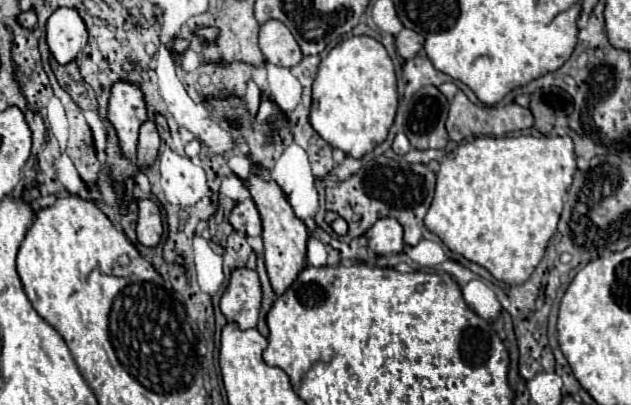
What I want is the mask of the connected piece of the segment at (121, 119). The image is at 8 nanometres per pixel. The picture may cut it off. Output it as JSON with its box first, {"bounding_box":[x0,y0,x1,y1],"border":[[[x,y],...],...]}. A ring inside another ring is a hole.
{"bounding_box":[108,80,146,160],"border":[[[126,80],[112,84],[108,100],[108,122],[116,132],[120,154],[126,160],[136,158],[138,130],[146,120],[146,100],[140,86]]]}

